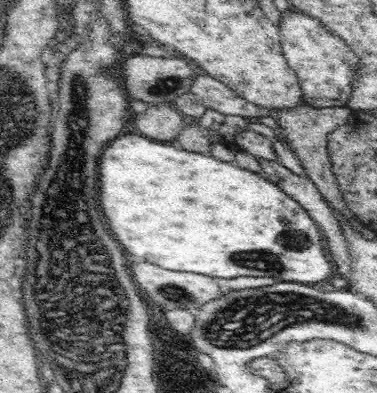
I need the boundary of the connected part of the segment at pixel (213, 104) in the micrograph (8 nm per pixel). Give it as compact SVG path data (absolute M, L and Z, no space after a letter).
M198 73L193 78L189 92L198 96L207 109L226 116L256 120L263 116L269 116L273 111L246 101L210 74Z

